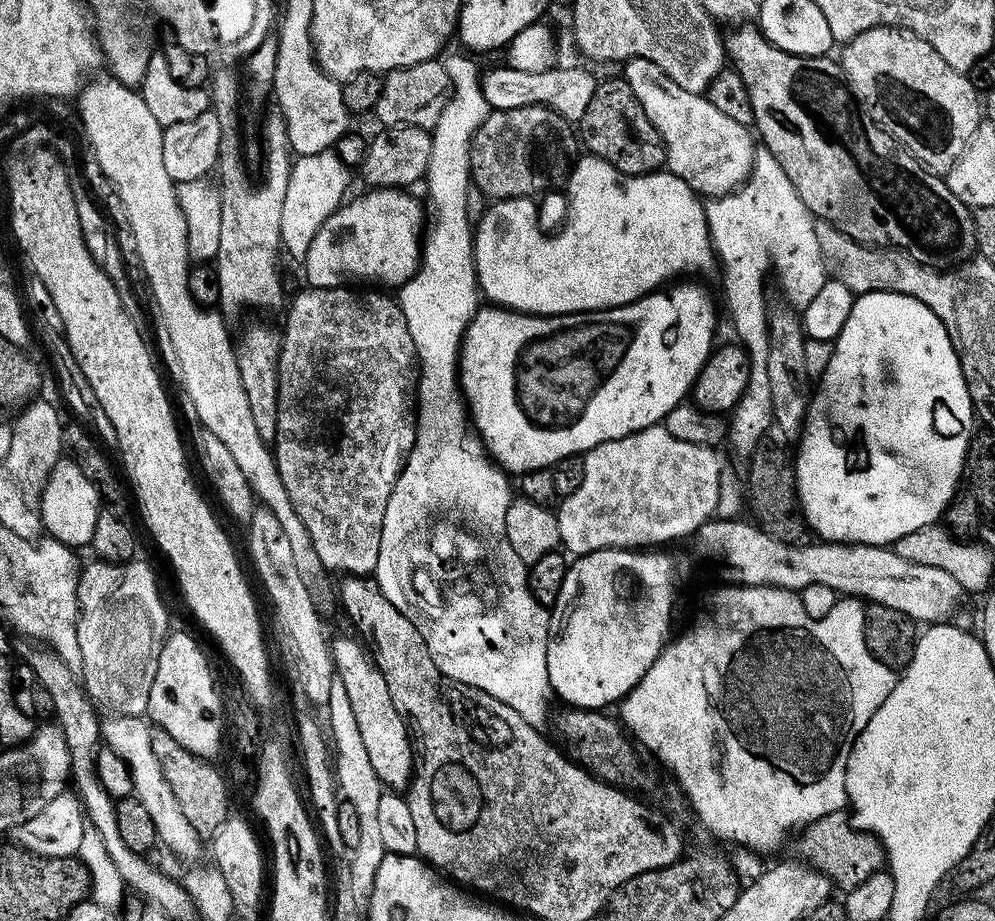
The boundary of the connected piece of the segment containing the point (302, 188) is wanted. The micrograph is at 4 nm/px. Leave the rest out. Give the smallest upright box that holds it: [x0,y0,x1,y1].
[280,150,352,262]

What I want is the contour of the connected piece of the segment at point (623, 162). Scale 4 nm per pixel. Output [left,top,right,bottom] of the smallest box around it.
[578,79,665,176]

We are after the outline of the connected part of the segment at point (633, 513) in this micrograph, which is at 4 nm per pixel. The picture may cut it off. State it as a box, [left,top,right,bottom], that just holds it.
[555,423,722,558]

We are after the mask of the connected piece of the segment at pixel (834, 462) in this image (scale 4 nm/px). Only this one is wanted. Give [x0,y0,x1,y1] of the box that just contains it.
[794,292,974,545]

